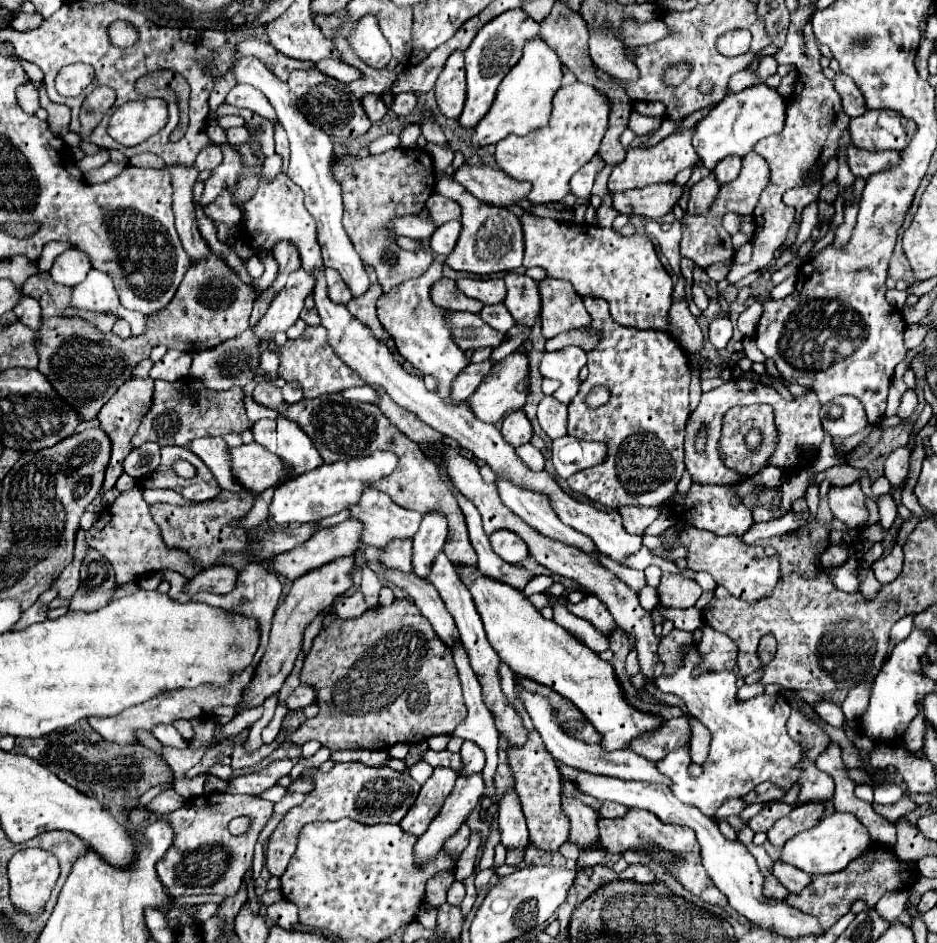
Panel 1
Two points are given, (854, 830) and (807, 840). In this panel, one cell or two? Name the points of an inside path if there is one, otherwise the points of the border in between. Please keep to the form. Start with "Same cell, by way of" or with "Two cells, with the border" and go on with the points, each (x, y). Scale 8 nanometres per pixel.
Same cell, by way of (828, 842)

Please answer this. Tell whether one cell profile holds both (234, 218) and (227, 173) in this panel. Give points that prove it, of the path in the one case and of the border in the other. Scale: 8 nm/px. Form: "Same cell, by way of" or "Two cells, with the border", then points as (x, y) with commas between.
Two cells, with the border (203, 208), (206, 208), (210, 203), (214, 203), (224, 191), (229, 191), (230, 195), (235, 199)

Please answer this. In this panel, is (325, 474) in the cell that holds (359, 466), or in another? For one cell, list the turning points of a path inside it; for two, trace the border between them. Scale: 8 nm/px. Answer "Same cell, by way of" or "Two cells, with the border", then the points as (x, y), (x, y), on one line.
Same cell, by way of (353, 470)

